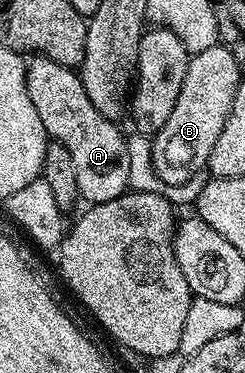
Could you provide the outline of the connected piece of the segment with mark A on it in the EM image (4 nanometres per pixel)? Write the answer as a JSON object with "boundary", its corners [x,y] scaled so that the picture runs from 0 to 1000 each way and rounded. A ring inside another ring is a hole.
{"boundary":[[[135,150],[102,180],[110,247],[176,322],[176,343],[204,373],[241,378],[306,437],[306,483],[322,483],[318,523],[351,531],[351,544],[469,536],[527,509],[518,472],[514,362],[494,359],[482,330],[437,322],[371,279],[355,236],[339,236],[331,201],[310,185],[241,172],[180,150]]]}

